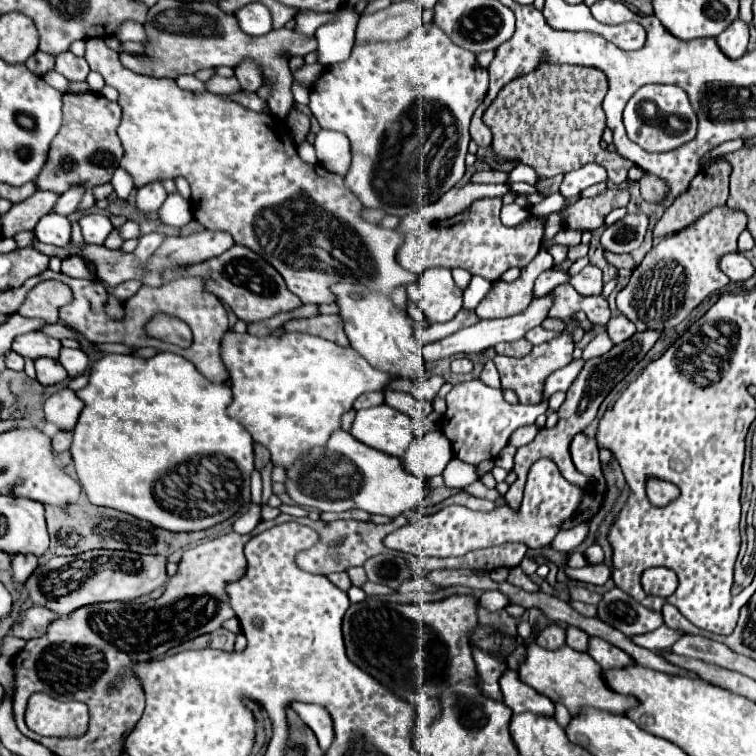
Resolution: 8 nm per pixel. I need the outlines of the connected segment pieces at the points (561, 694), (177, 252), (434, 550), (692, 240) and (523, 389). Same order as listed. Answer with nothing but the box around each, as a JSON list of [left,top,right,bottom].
[[519,643,637,717],[143,229,235,287],[385,459,589,557],[617,205,745,331],[493,333,573,405]]

